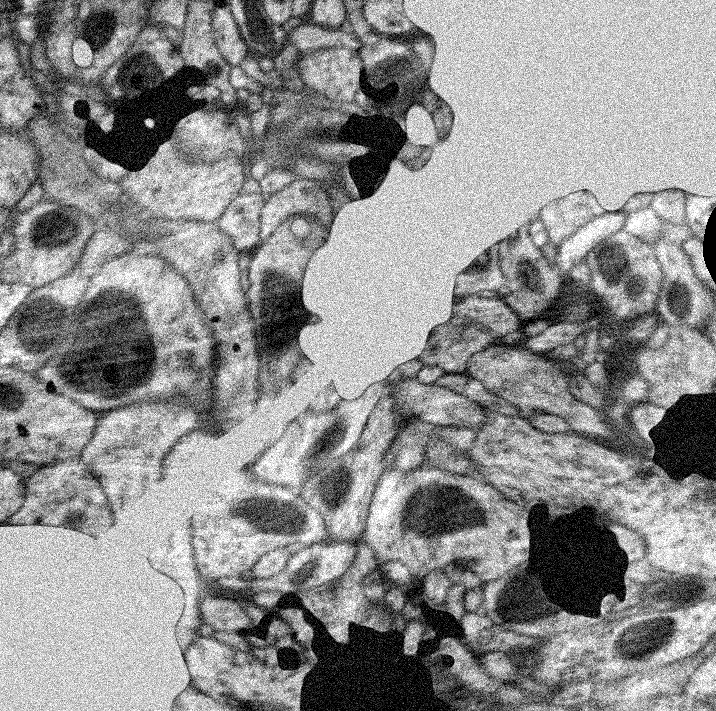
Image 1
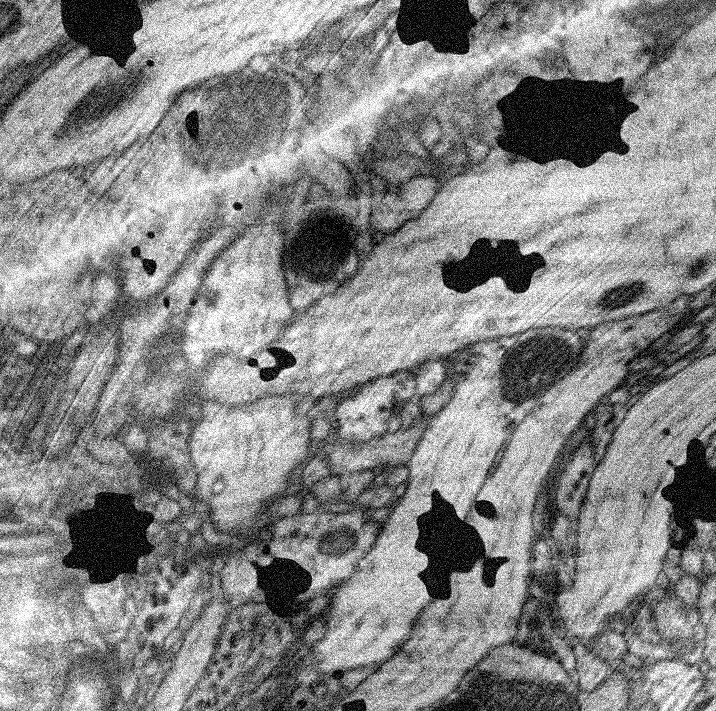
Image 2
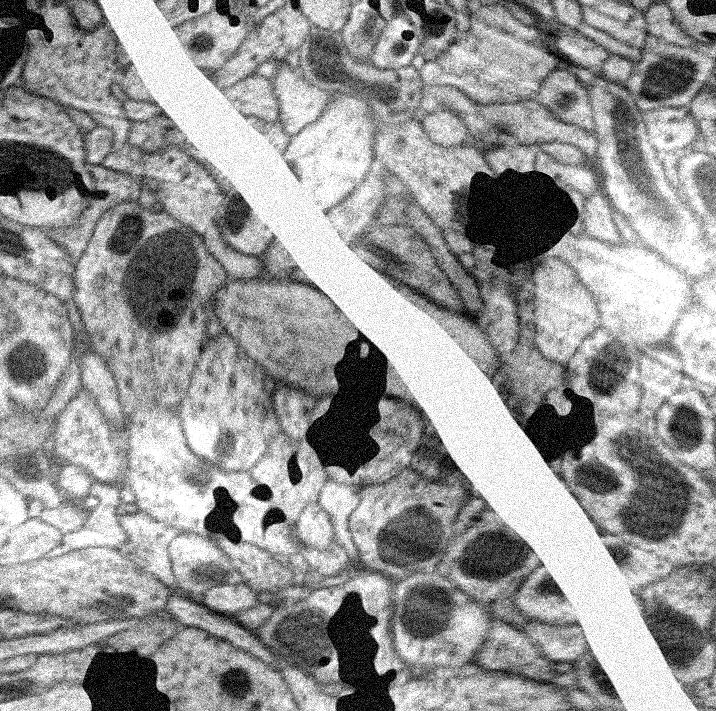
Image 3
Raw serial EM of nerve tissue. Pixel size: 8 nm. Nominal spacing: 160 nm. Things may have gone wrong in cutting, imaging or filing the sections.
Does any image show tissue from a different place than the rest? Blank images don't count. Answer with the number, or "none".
2

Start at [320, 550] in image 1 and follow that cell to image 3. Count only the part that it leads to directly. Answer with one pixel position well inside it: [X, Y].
[199, 563]

